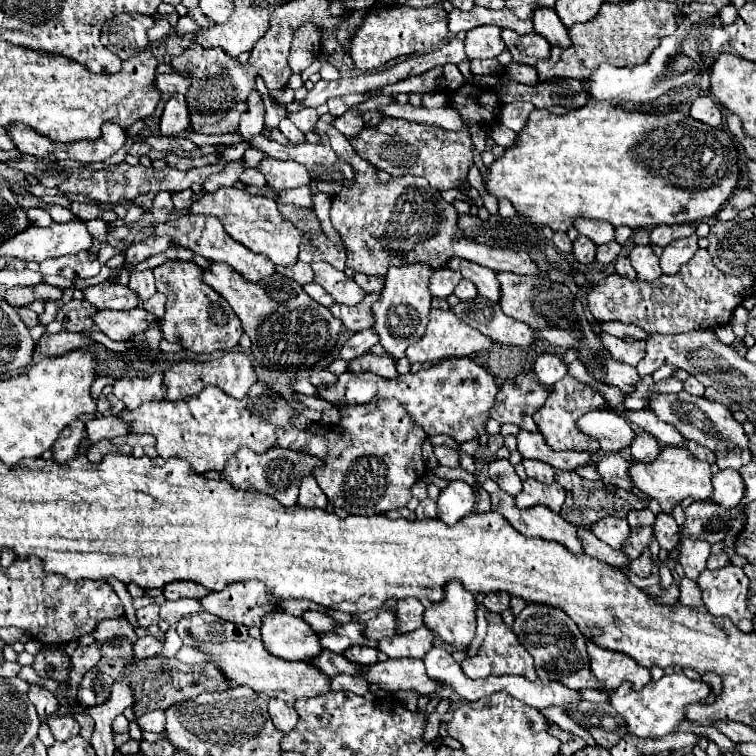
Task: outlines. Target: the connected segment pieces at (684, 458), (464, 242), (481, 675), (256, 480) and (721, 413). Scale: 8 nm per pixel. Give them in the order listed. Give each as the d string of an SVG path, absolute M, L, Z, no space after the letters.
M684 444L664 446L652 462L630 462L628 476L632 478L632 484L640 492L658 500L658 504L662 506L662 512L672 512L672 508L688 496L692 496L696 500L708 500L708 496L712 494L710 464L692 456Z
M318 122L318 130L326 132L336 156L342 162L348 162L360 179L358 186L352 186L346 192L340 192L332 198L332 224L342 238L342 246L346 250L346 266L354 272L362 272L368 276L386 276L390 266L402 264L428 264L434 270L446 266L450 258L464 258L486 266L494 272L512 272L524 276L538 276L548 280L548 274L532 262L528 252L510 250L510 248L494 248L486 244L478 244L458 228L458 210L448 204L440 192L428 186L428 180L418 176L402 176L396 180L380 180L376 168L360 158L352 144L344 140L344 136L330 124Z
M488 612L488 634L486 640L480 646L480 652L474 658L466 658L462 662L462 670L468 678L472 680L484 680L488 676L506 676L506 674L516 674L516 676L524 676L524 678L538 678L536 670L532 666L532 656L524 650L524 646L520 646L516 634L502 622L500 614L492 614Z
M270 448L264 454L254 454L252 450L238 450L236 456L232 456L224 468L224 478L228 482L232 482L236 488L248 490L260 490L264 494L270 494L272 498L280 500L284 506L294 506L298 500L298 488L300 488L300 478L310 474L314 470L314 466L320 466L322 460L314 458L310 454L298 454L294 450L286 450L286 448Z
M688 392L680 394L658 394L650 396L650 410L664 422L672 424L686 440L694 440L706 448L710 448L716 454L716 462L722 468L732 468L740 470L744 464L752 460L752 454L748 450L748 436L742 430L742 424L732 418L732 412L718 404L710 402L706 398L696 398Z

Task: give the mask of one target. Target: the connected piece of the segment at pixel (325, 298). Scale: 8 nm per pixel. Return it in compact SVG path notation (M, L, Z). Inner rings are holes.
M316 282L304 284L304 286L302 286L302 290L304 290L306 294L310 294L310 298L312 298L312 300L316 300L318 304L322 304L322 306L332 306L332 304L334 304L334 302L332 302L332 298L330 298L330 294L328 294L320 284L316 284Z

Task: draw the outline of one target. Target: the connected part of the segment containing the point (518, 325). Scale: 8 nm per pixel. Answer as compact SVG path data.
M476 296L472 302L458 302L452 312L494 342L508 346L528 346L534 340L534 330L528 328L528 324L506 316L498 304L488 302L482 296Z

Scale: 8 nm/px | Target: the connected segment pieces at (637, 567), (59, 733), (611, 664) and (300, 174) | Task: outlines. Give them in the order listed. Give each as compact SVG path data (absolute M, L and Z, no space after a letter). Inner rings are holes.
M644 550L644 554L640 554L640 558L632 560L630 570L640 578L650 576L650 572L652 572L652 554L650 554L650 550Z
M66 714L66 716L52 716L52 718L48 720L48 724L50 724L50 730L52 730L52 734L54 734L56 740L74 738L74 736L78 736L78 732L80 732L78 722L76 722L74 716L70 716L70 714Z
M594 642L586 644L586 652L590 656L592 674L600 682L604 682L604 686L600 688L604 692L616 690L622 682L630 682L632 690L640 690L642 686L648 684L648 680L652 680L650 670L636 664L630 656L610 652L610 650L602 650Z
M264 158L258 162L256 168L264 174L266 182L274 190L286 190L286 188L298 188L310 184L310 174L306 172L304 166L296 162L280 162L274 158Z

